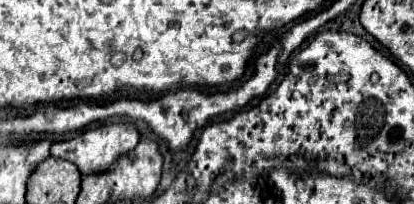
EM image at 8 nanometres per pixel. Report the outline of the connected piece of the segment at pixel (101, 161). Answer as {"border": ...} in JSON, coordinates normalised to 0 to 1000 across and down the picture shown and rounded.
{"border":[[[273,603],[273,613],[249,613],[249,623],[234,623],[234,632],[205,642],[200,662],[186,662],[167,691],[128,701],[123,760],[181,799],[191,819],[196,858],[234,858],[234,848],[268,828],[268,809],[278,809],[297,760],[316,750],[316,730],[326,730],[331,701],[336,701],[336,652],[321,613]]]}

